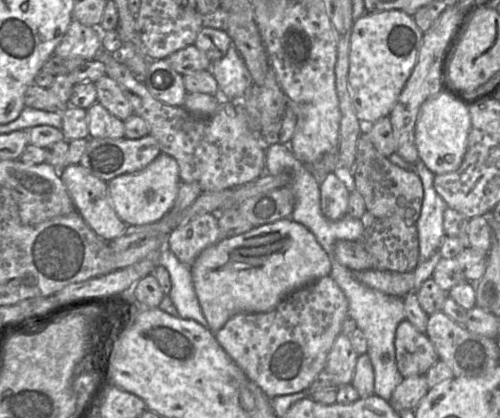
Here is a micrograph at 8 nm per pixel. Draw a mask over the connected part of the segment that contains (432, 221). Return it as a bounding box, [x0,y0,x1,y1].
[415,159,448,263]

